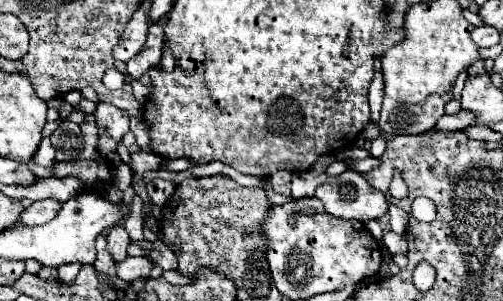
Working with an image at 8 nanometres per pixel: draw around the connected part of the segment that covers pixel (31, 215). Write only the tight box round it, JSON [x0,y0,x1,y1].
[21,199,61,225]

